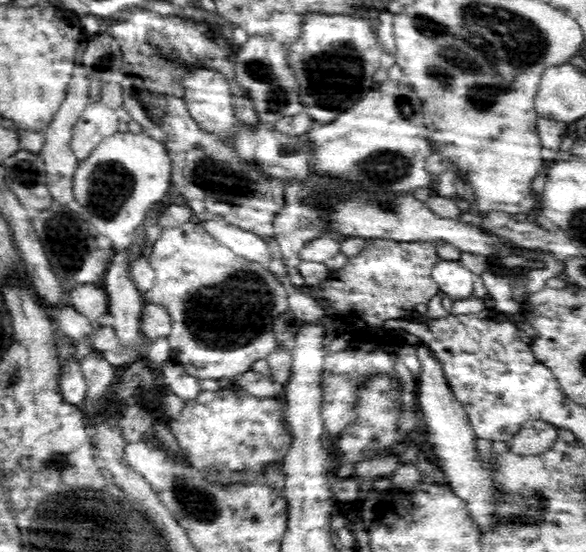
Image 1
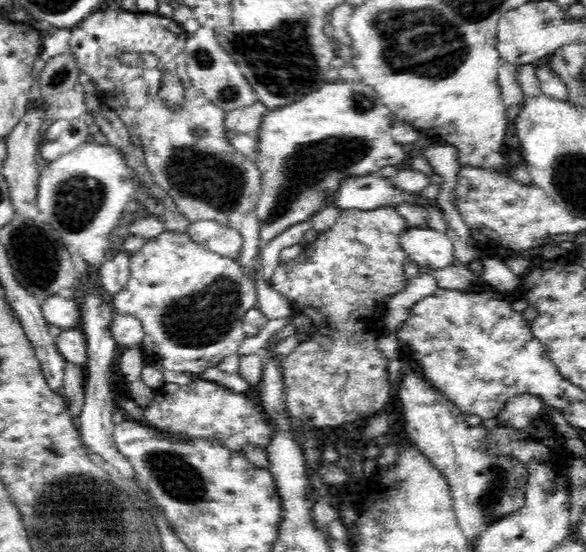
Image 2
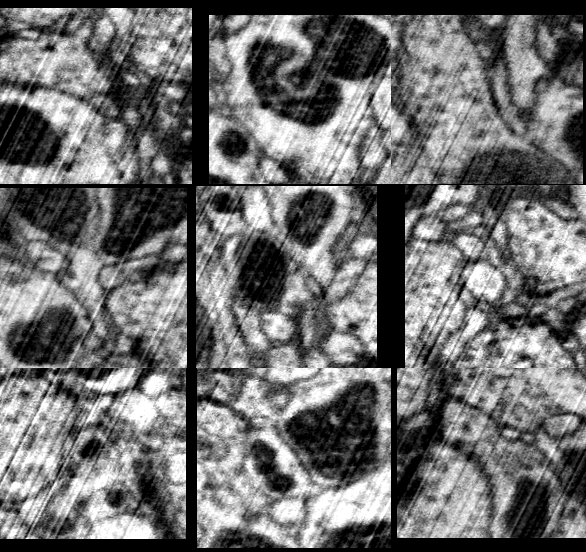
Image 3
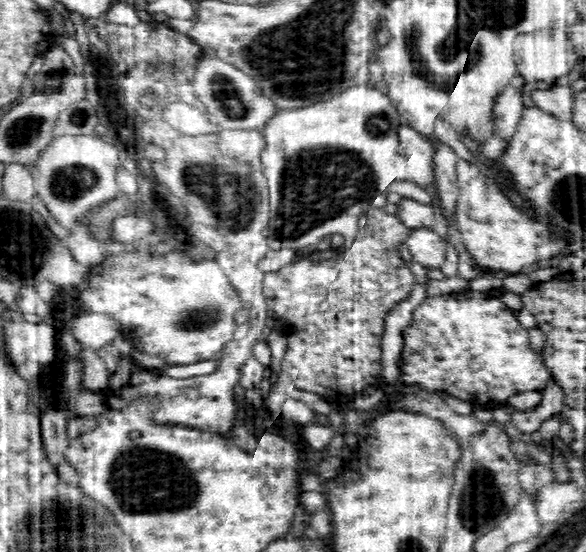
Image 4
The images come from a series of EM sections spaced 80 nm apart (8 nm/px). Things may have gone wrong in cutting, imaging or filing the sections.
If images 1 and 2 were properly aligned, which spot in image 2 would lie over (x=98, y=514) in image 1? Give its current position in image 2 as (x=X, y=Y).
(x=93, y=497)

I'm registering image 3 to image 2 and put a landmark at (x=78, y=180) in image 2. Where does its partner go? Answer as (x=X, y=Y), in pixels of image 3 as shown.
(x=310, y=194)

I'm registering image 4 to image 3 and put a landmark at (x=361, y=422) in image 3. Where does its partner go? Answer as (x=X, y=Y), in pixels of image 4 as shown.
(x=331, y=42)

